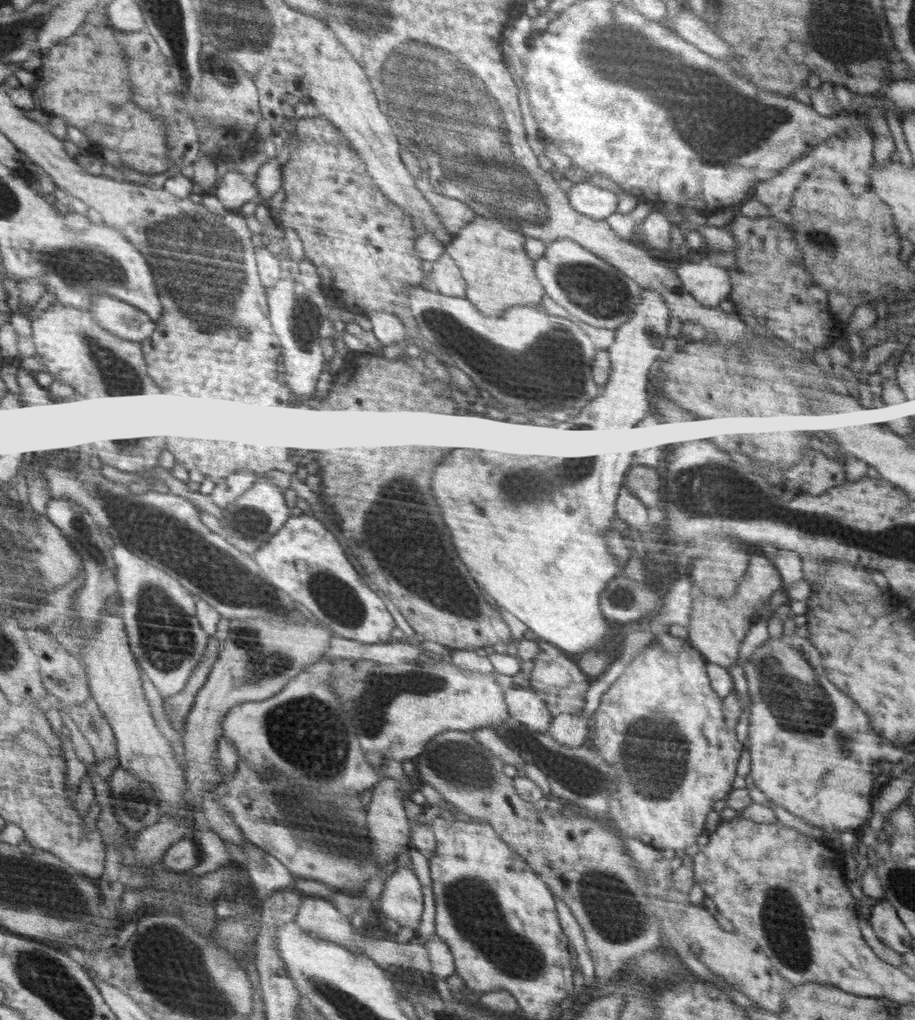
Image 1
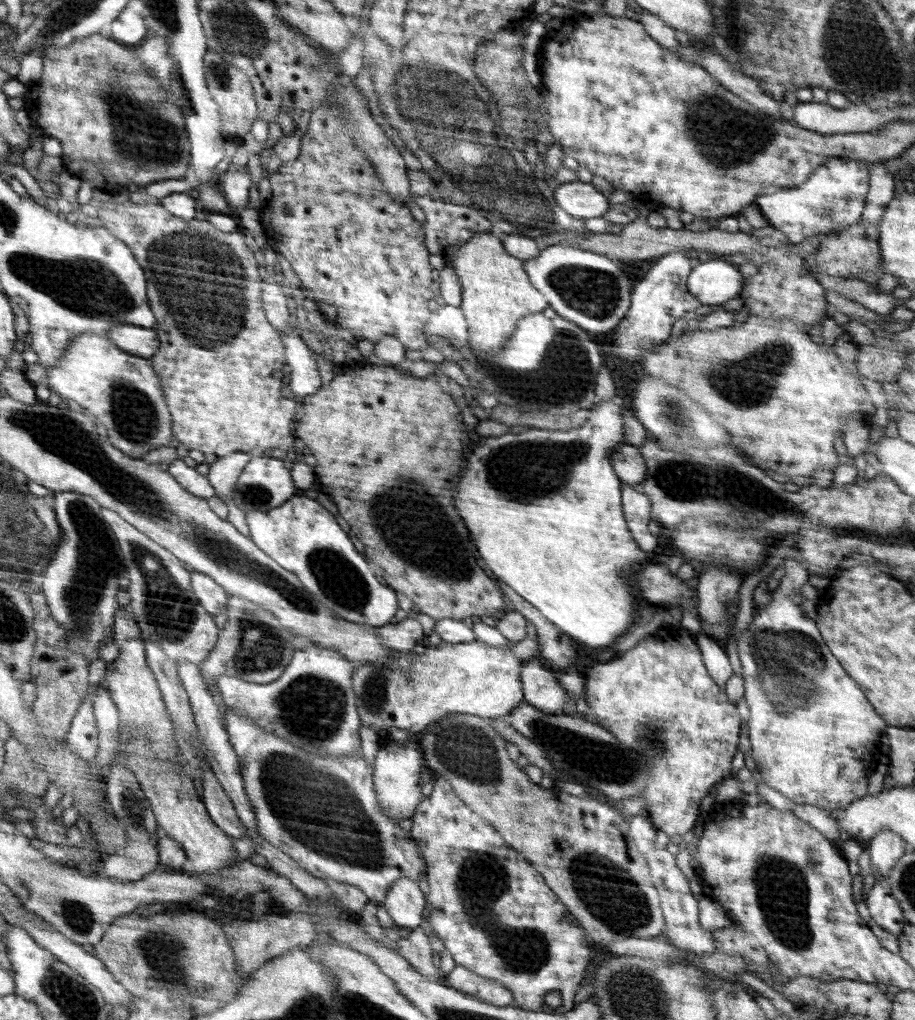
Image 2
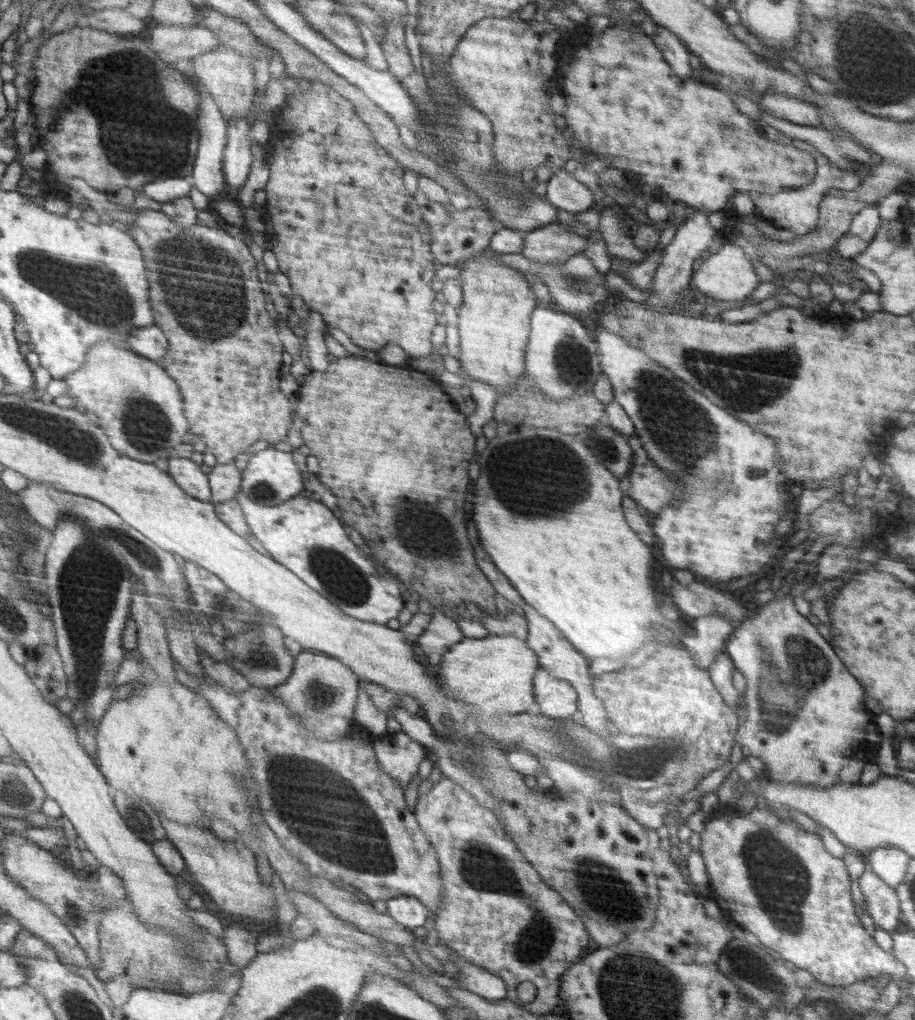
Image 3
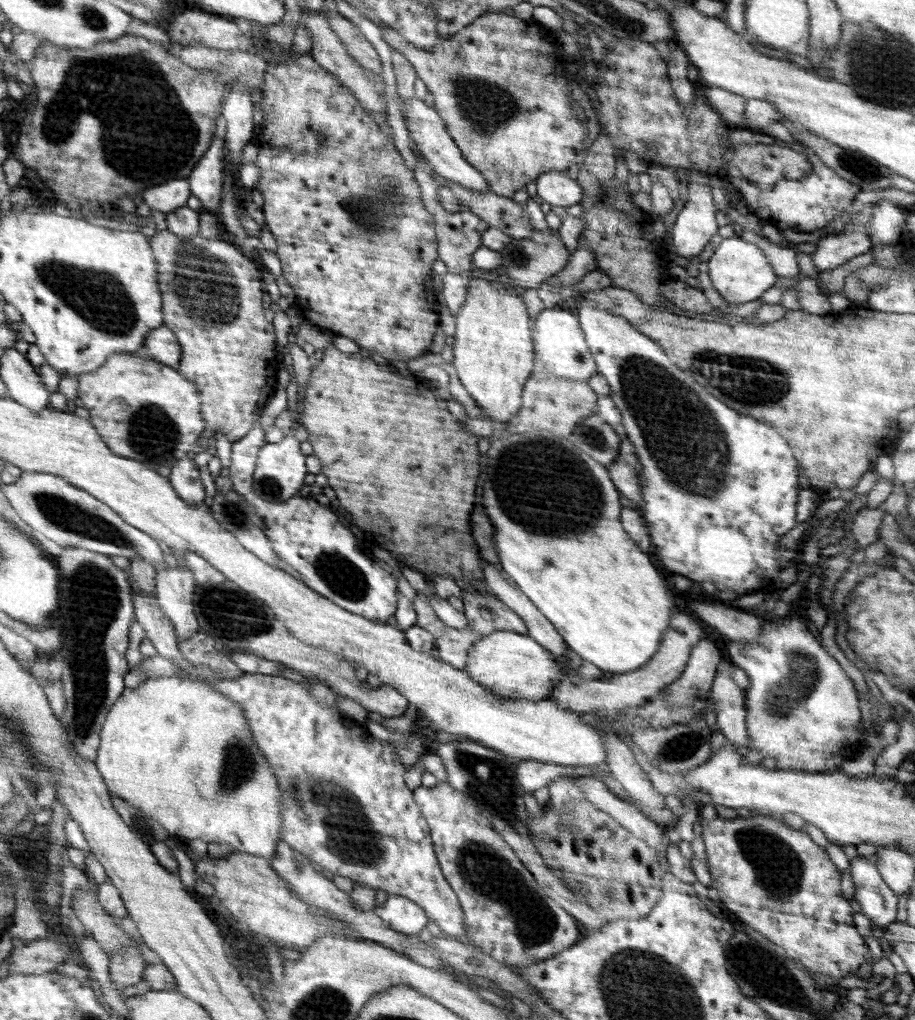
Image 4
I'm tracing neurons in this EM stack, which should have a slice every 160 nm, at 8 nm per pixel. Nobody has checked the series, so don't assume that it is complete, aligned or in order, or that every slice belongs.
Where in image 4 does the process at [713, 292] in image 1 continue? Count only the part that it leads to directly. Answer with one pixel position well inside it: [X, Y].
[740, 271]

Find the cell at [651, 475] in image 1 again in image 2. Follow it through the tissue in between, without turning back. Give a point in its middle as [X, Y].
[627, 460]

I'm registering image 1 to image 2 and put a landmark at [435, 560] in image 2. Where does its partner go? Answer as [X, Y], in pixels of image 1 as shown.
[436, 582]

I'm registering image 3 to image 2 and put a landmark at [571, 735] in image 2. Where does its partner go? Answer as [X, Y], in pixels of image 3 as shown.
[571, 735]

